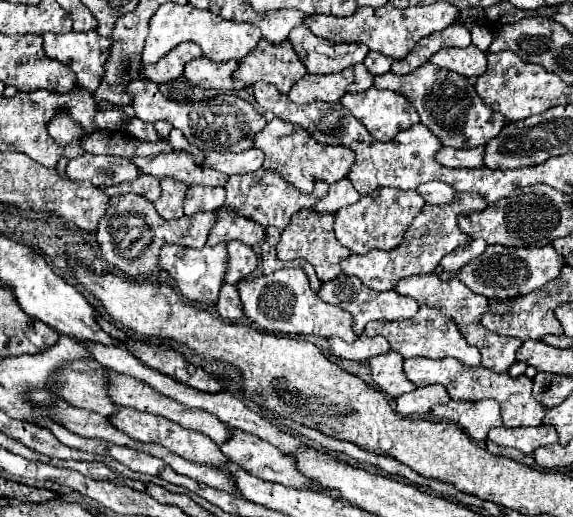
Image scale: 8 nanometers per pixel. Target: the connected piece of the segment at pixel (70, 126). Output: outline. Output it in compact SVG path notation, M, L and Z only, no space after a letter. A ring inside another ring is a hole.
M58 109L58 113L50 119L46 129L50 131L50 137L58 141L58 145L70 145L84 133L82 127L68 117L68 109Z

